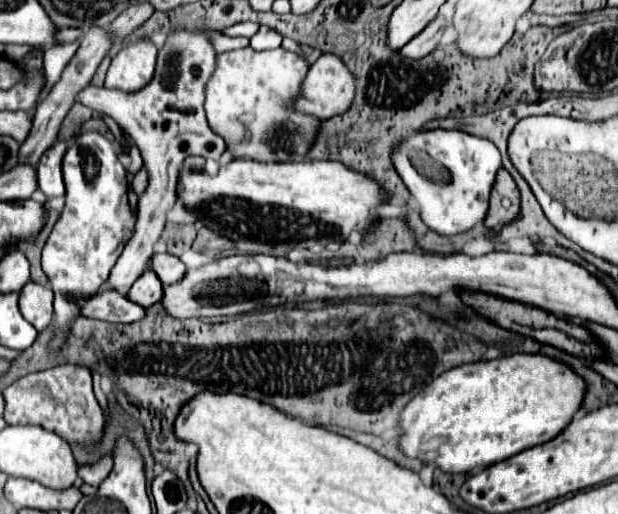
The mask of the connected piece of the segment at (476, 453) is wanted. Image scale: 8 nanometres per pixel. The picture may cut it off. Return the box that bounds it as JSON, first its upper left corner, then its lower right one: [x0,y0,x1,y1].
[401,354,587,472]

